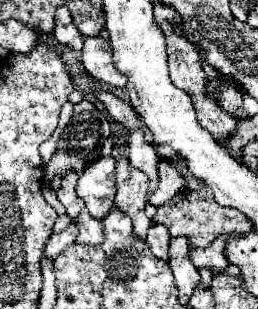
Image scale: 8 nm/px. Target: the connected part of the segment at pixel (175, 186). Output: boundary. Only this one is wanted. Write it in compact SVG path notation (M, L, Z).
M160 161L158 163L158 171L160 171L158 191L150 197L150 203L156 205L156 207L160 207L162 203L170 201L172 197L178 195L178 191L182 191L186 187L186 177L180 175L170 161Z

